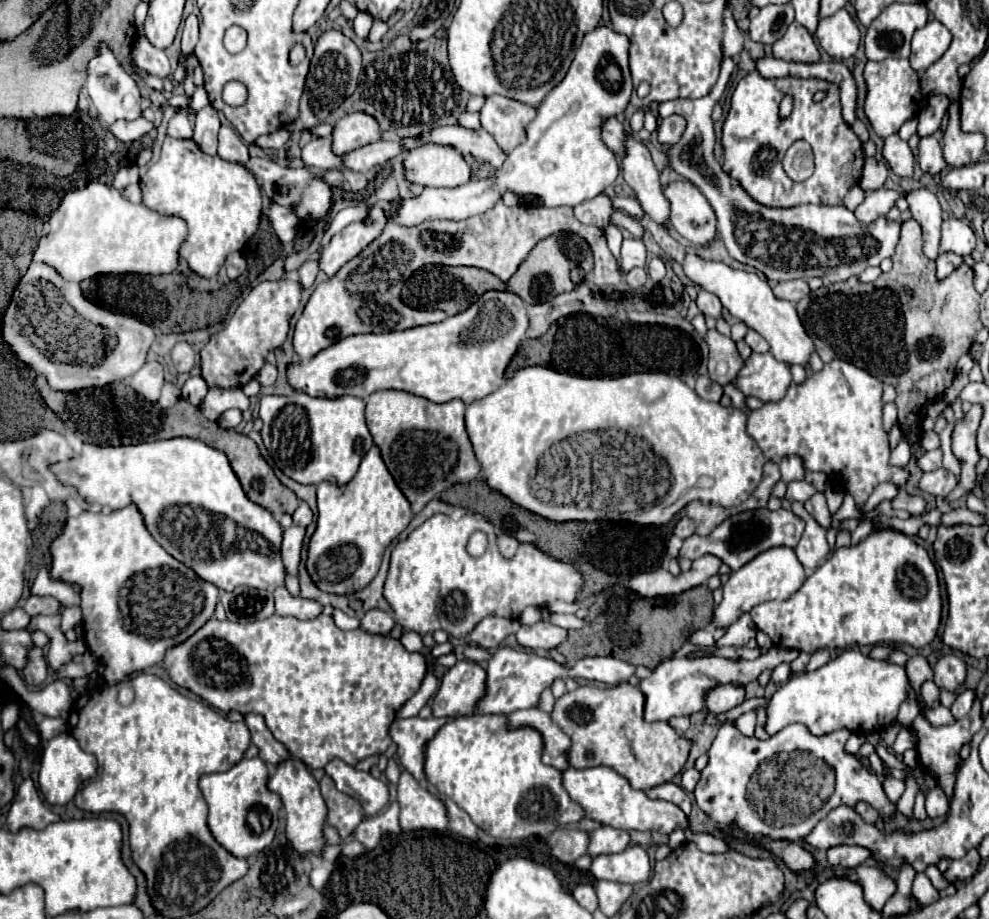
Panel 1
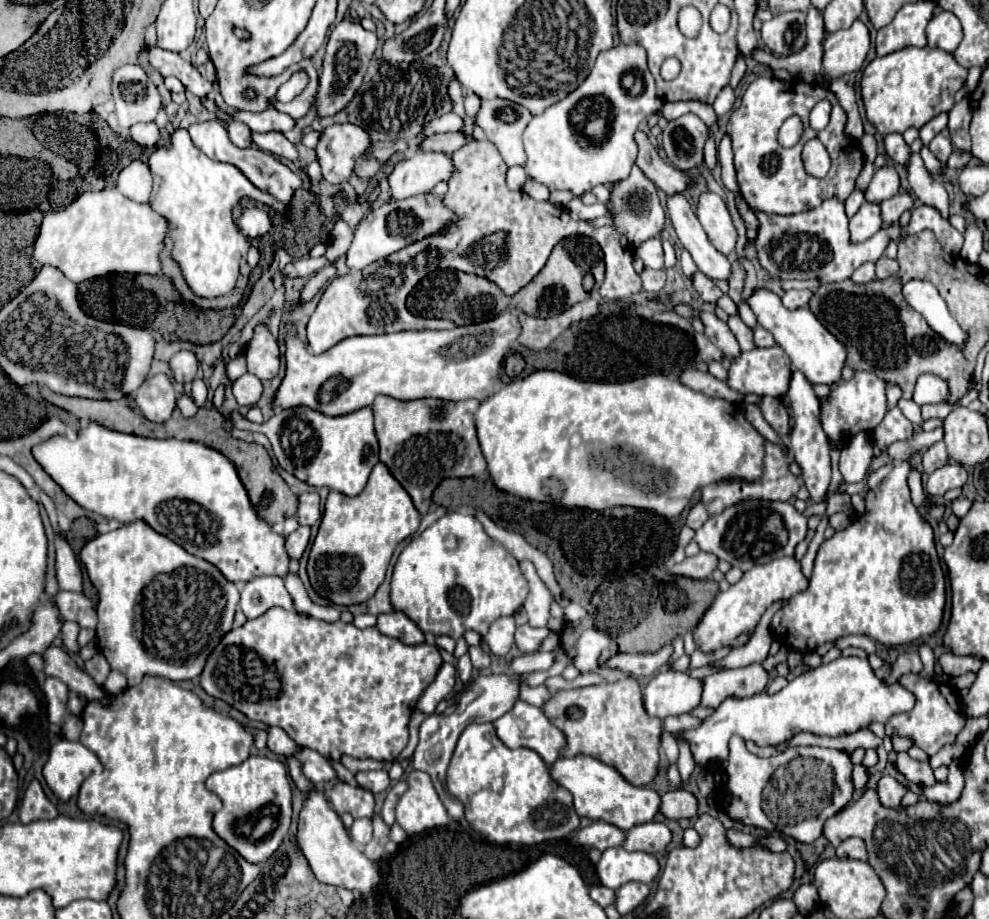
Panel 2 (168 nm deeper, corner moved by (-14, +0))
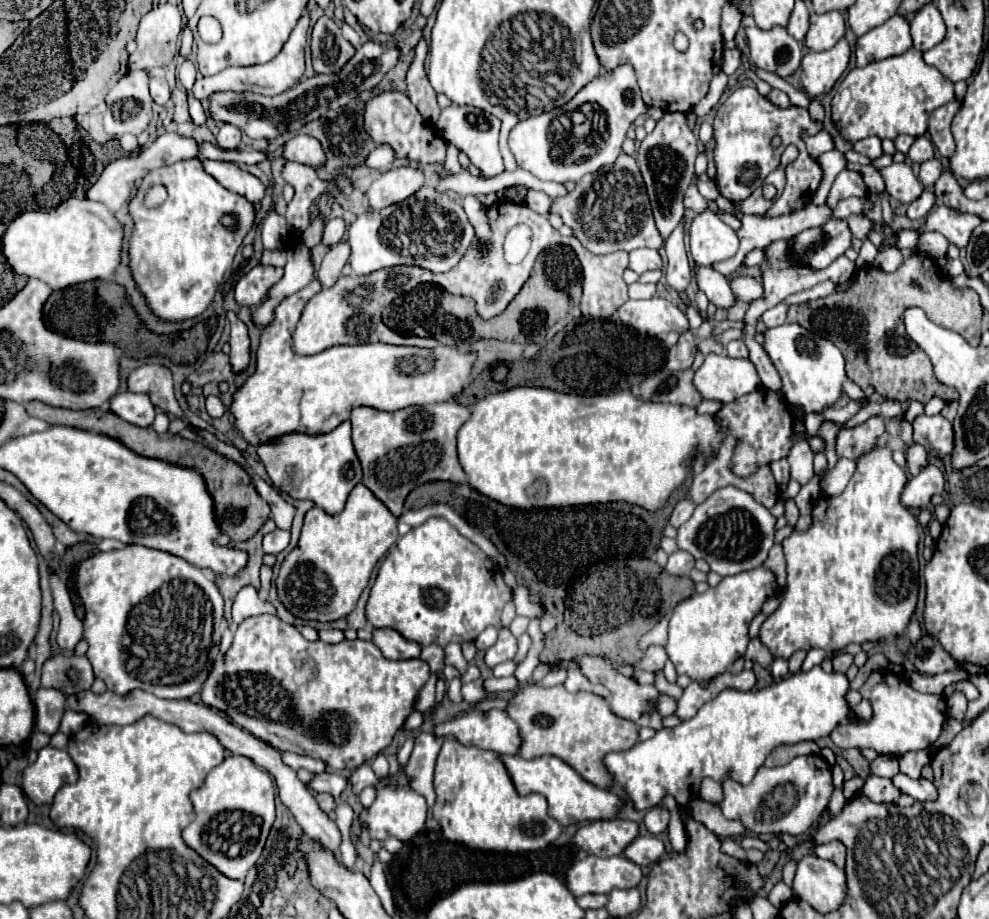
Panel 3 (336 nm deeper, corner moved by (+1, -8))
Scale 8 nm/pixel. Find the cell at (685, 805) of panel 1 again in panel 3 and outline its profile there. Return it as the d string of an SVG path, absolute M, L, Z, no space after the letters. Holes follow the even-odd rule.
M658 805L658 807L648 809L648 813L644 817L644 825L646 825L646 829L652 835L658 835L658 833L666 831L668 821L670 821L670 813L668 813L668 809L664 805Z

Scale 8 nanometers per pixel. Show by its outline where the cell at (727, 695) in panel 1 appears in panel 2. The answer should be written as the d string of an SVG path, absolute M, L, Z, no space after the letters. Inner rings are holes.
M749 665L743 669L727 669L721 673L715 673L711 677L703 679L703 697L701 705L703 707L719 707L727 697L753 697L755 693L763 693L769 681L769 673L759 665Z

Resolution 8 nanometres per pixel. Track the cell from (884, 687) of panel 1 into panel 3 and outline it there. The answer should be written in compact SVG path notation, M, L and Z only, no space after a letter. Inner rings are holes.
M812 667L808 673L798 671L788 675L782 681L774 681L764 689L740 691L740 689L726 689L716 699L700 707L696 717L682 721L672 729L660 729L652 739L638 741L632 749L620 753L608 753L602 763L606 771L612 775L614 783L620 785L626 795L630 797L636 811L644 811L662 803L666 795L672 795L680 807L688 807L690 801L700 797L700 783L706 777L714 781L724 781L732 777L746 785L752 781L756 769L764 763L768 753L778 745L794 745L800 741L814 741L818 737L826 737L838 723L852 723L852 711L846 705L848 693L848 679L842 673L824 673L822 667Z

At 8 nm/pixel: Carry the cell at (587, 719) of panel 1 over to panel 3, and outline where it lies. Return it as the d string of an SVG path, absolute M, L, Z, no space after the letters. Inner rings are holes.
M530 683L518 687L518 691L514 691L508 699L508 707L504 711L520 729L520 757L534 759L542 755L556 755L576 769L582 779L602 789L612 787L612 775L604 769L602 757L612 751L630 749L638 739L638 725L616 717L606 699L594 693L570 693L562 685L542 687L538 683Z

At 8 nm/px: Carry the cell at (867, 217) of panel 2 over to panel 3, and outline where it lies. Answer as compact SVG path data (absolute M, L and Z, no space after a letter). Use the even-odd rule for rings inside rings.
M828 219L822 227L812 227L790 239L796 257L812 269L824 269L836 261L846 249L850 249L852 233L846 221Z

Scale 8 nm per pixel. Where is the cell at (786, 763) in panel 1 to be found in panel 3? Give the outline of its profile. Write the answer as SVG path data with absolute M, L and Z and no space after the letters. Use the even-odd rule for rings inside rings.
M802 755L782 767L772 769L762 765L748 785L740 785L734 779L726 779L722 787L724 787L724 801L720 803L720 809L724 817L742 821L744 827L754 835L804 833L828 807L830 795L834 791L830 765L820 755Z

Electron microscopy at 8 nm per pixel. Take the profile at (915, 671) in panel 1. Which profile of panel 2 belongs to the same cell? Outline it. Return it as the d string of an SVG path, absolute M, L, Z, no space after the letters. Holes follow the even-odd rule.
M915 651L903 653L903 655L899 655L897 661L893 663L893 673L891 673L884 682L886 685L892 685L902 676L902 674L919 673L919 671L922 671L922 668L921 659L919 659L919 655L917 655Z

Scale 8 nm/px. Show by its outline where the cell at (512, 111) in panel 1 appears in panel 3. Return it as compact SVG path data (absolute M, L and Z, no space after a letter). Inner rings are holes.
M450 105L446 109L440 111L440 117L436 121L436 129L442 133L442 137L452 143L454 147L458 147L458 151L466 153L468 159L472 161L472 165L476 165L486 177L496 177L504 171L504 163L502 163L502 155L498 149L498 131L500 131L500 121L490 115L484 113L482 109L470 107L470 105Z

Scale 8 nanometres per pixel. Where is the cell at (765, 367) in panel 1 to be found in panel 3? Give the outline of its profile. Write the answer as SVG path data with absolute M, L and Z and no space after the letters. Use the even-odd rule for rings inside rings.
M708 353L702 367L694 373L694 385L696 385L696 389L700 391L700 395L704 399L730 403L736 397L742 397L742 395L752 393L754 389L758 389L760 387L760 377L758 377L754 365L748 359L732 359L728 355Z

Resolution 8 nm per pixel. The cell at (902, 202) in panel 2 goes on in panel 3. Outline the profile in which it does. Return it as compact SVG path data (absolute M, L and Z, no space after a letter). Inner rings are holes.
M856 215L856 217L848 217L848 229L852 229L852 235L856 239L864 239L868 235L868 231L872 229L872 221L864 215Z

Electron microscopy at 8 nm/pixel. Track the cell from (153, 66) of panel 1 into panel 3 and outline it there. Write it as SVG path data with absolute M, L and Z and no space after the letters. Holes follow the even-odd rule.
M304 13L304 17L294 27L294 31L292 31L290 39L286 41L286 45L282 47L282 51L272 61L268 61L264 65L228 67L222 73L212 75L212 77L204 77L204 75L198 73L196 83L194 83L194 97L202 101L202 99L208 99L216 91L236 91L236 93L252 91L252 93L262 93L262 95L280 95L280 93L284 93L286 89L296 85L298 79L304 75L304 47L306 47L308 25L310 25L310 19L308 19L308 13Z

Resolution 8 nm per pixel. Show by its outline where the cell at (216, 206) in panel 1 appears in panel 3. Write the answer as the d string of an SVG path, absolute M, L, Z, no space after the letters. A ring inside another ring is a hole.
M184 159L178 161L170 167L164 169L156 169L152 173L148 173L136 193L136 197L130 199L128 203L128 213L132 217L132 237L128 243L128 257L130 257L130 271L132 277L136 281L138 291L144 295L146 305L150 307L150 311L162 319L162 321L186 321L186 319L194 319L200 313L206 311L206 307L212 303L226 269L230 269L234 255L238 251L238 247L242 245L242 239L246 237L246 233L252 229L254 225L254 207L252 203L248 203L242 195L234 195L228 189L224 189L212 175L208 175L200 163L200 159ZM152 183L162 183L168 189L168 199L164 201L164 205L156 207L156 209L146 209L142 205L142 197L148 191L148 187ZM224 215L232 215L236 219L234 227L224 227L222 225L222 217Z

